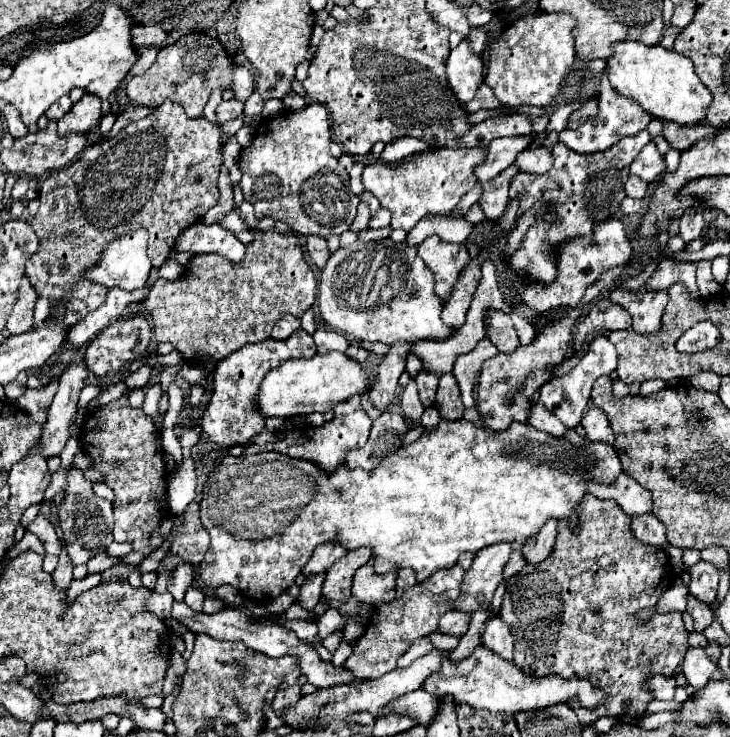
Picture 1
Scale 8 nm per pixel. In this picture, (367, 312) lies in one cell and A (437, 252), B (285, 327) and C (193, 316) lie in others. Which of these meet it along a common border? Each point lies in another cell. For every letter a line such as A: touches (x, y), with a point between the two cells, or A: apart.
A: touches (433, 274)
B: apart
C: touches (316, 291)

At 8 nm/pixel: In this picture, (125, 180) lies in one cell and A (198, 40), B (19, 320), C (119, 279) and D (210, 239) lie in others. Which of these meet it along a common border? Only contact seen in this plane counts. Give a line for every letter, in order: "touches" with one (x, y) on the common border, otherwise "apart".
A: touches (181, 106)
B: touches (32, 286)
C: touches (106, 248)
D: touches (182, 230)

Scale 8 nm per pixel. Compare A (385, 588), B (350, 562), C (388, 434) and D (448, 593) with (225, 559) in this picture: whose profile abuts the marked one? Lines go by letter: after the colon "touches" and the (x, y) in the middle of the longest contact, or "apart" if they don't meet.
A: touches (380, 574)
B: touches (363, 547)
C: touches (377, 465)
D: touches (428, 576)

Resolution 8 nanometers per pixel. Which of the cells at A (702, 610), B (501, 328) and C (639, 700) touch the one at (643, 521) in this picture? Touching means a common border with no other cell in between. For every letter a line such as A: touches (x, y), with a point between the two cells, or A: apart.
A: apart
B: apart
C: touches (639, 539)

